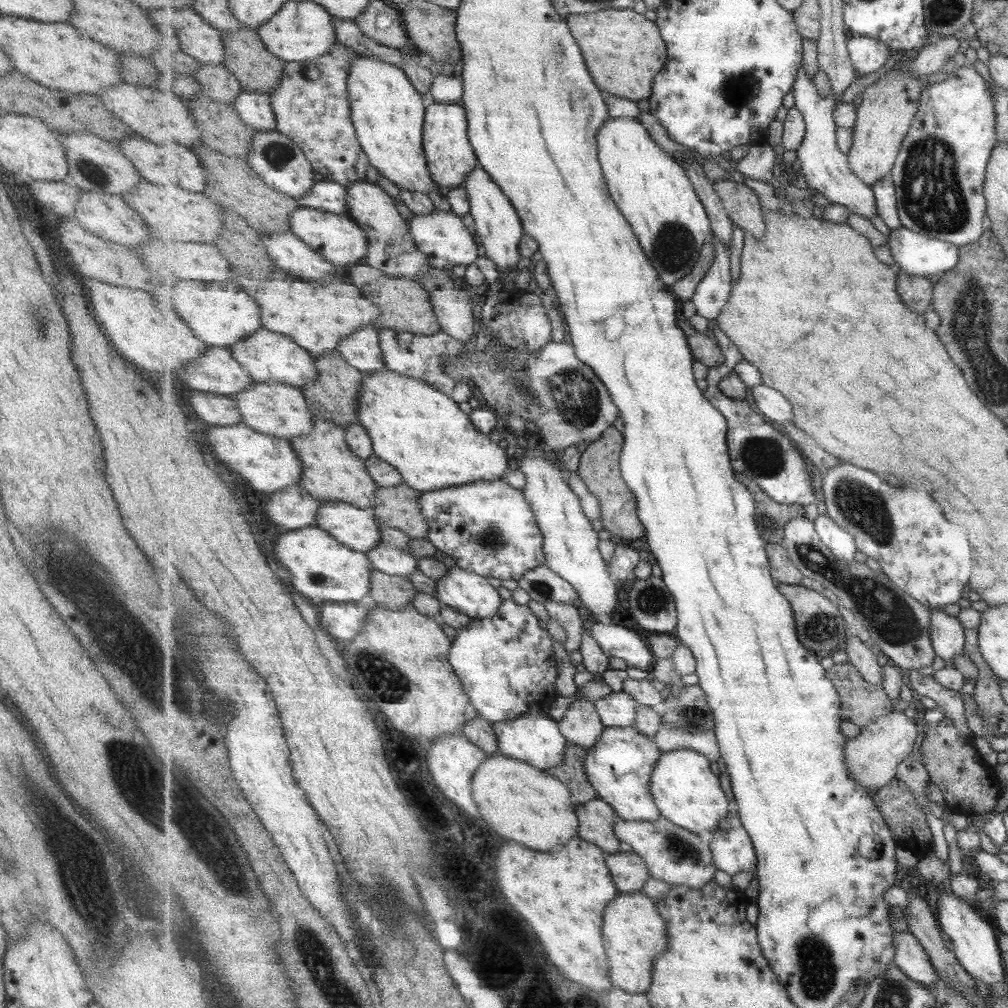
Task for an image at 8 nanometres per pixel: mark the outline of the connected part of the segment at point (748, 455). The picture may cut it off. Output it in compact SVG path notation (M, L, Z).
M718 327L712 328L710 335L722 348L725 360L722 365L710 368L706 376L707 387L705 396L723 413L728 420L728 447L730 448L731 462L734 470L754 480L773 500L779 504L816 504L818 497L815 496L814 483L811 472L807 468L804 455L789 440L785 434L781 434L773 423L765 420L765 415L753 410L753 406L745 399L733 399L725 396L720 388L720 382L729 373L735 370L739 361L745 360L740 353L739 347Z

